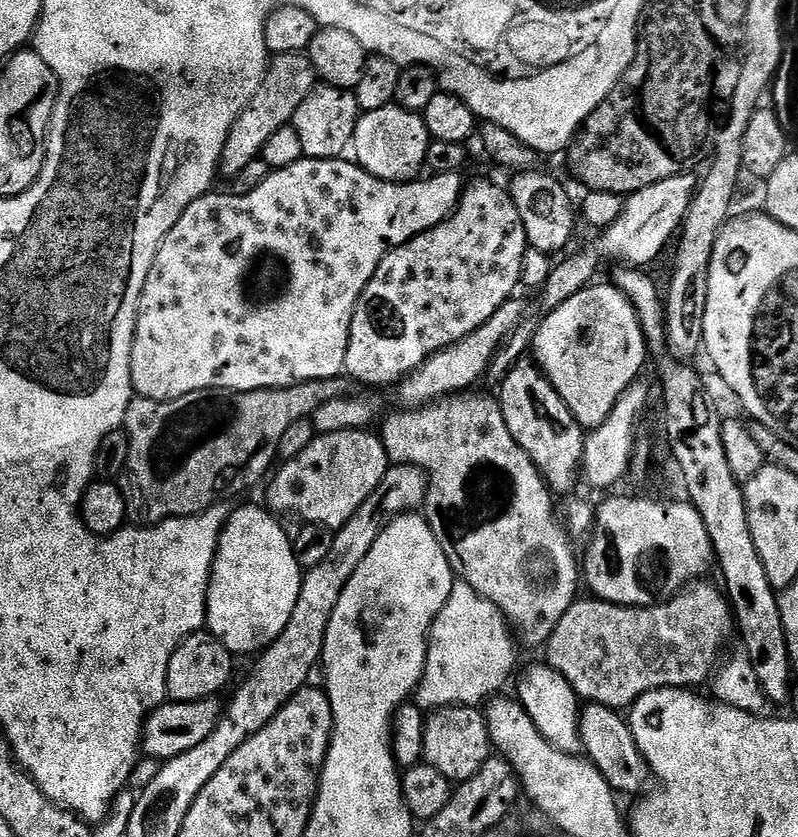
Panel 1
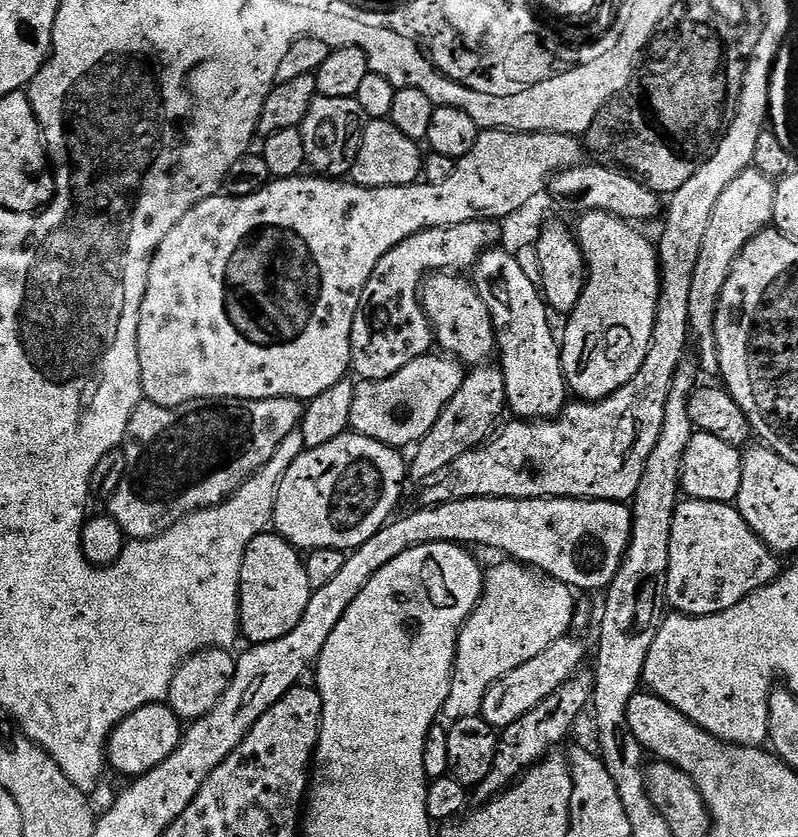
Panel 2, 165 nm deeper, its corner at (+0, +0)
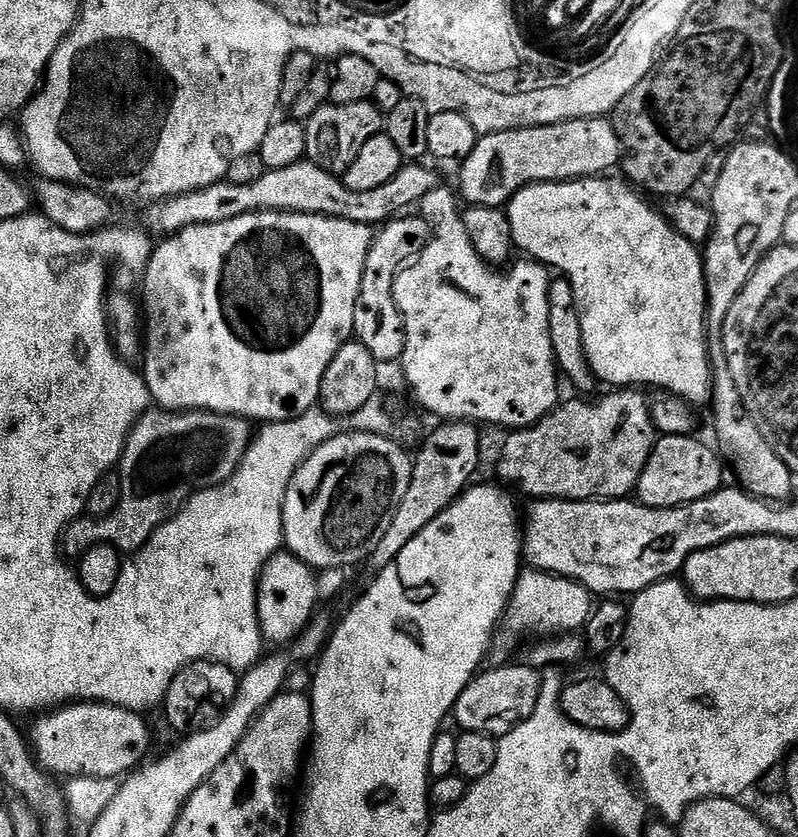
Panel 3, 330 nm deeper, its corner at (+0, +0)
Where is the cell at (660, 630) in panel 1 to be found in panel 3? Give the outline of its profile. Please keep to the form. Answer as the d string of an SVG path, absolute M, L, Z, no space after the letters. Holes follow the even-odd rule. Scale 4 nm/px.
M509 662L481 671L468 683L454 709L455 727L460 732L481 732L487 736L502 737L518 726L540 707L540 676L527 662Z

